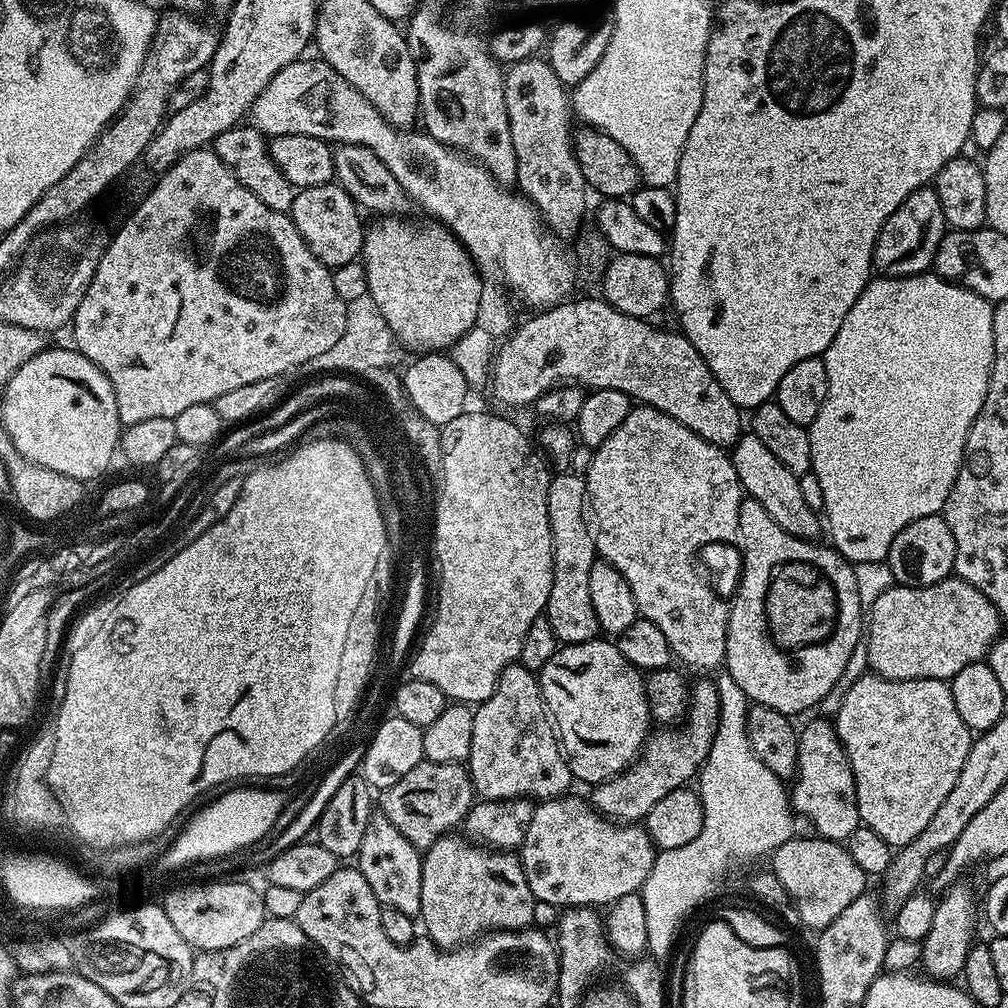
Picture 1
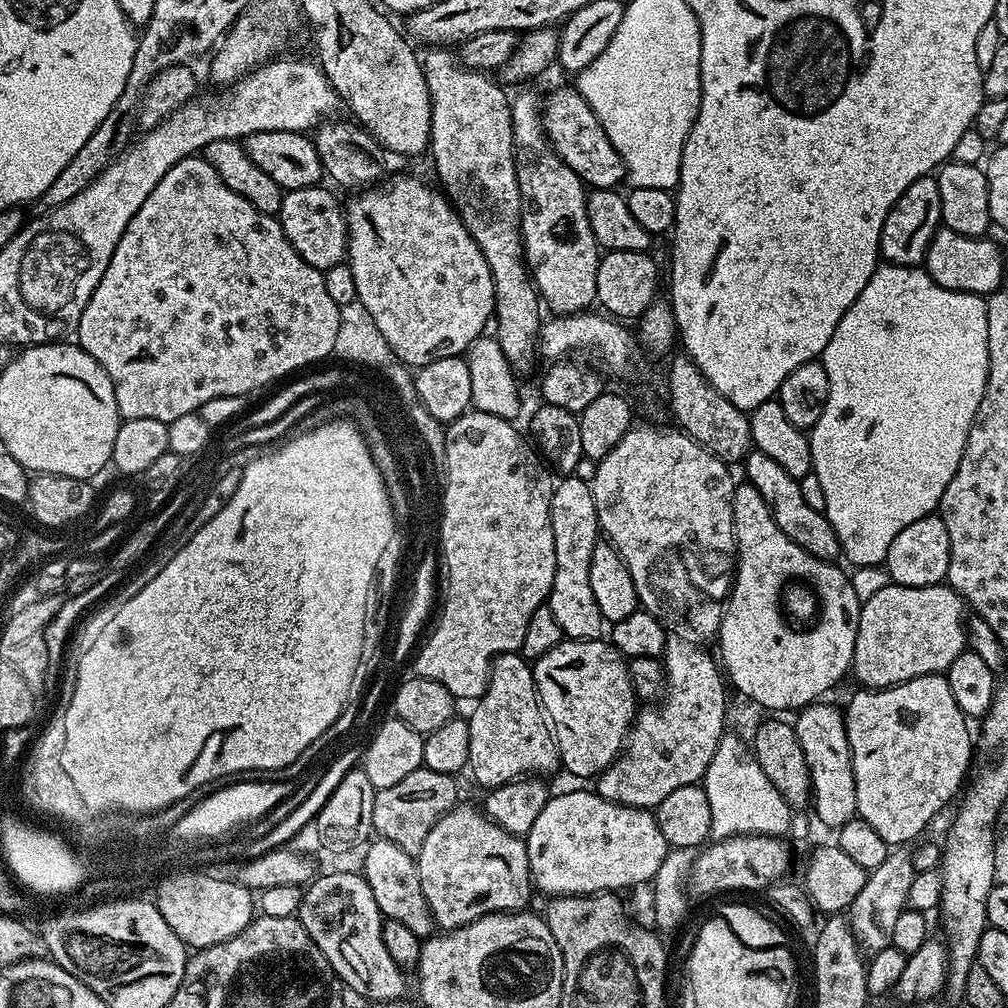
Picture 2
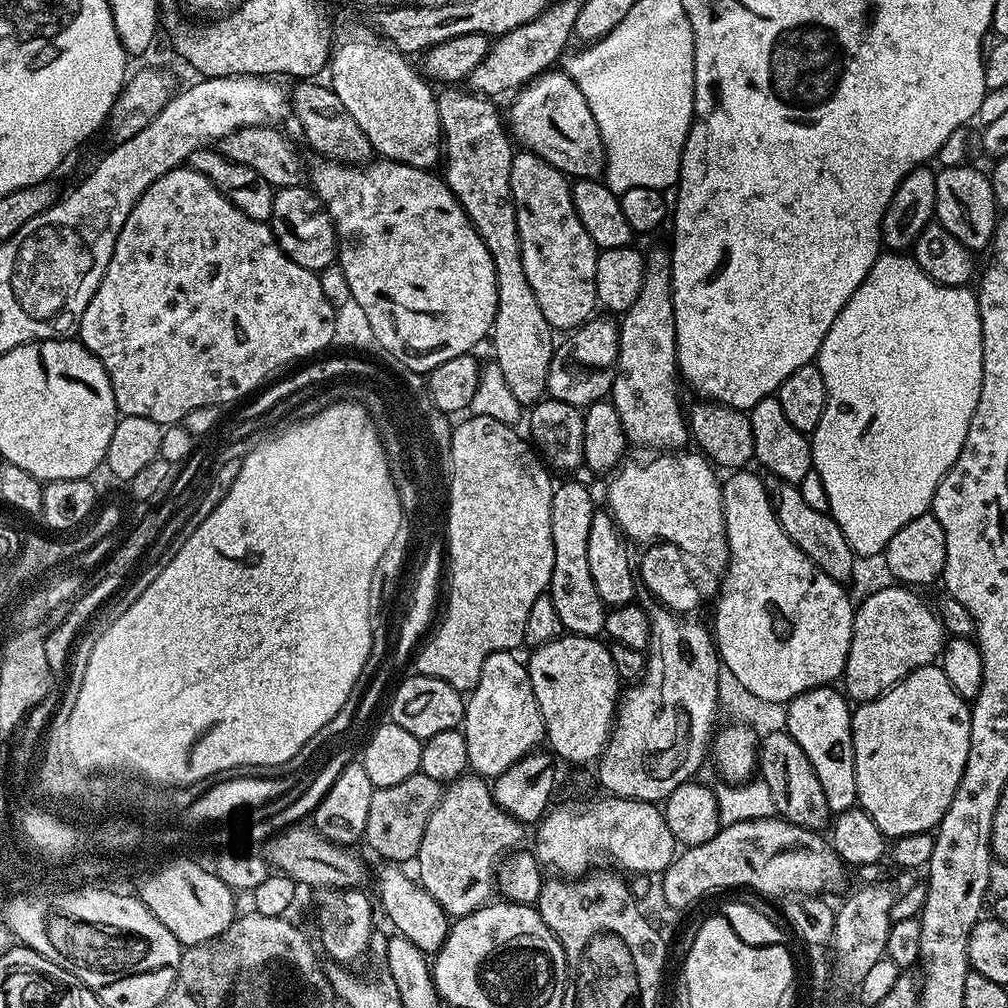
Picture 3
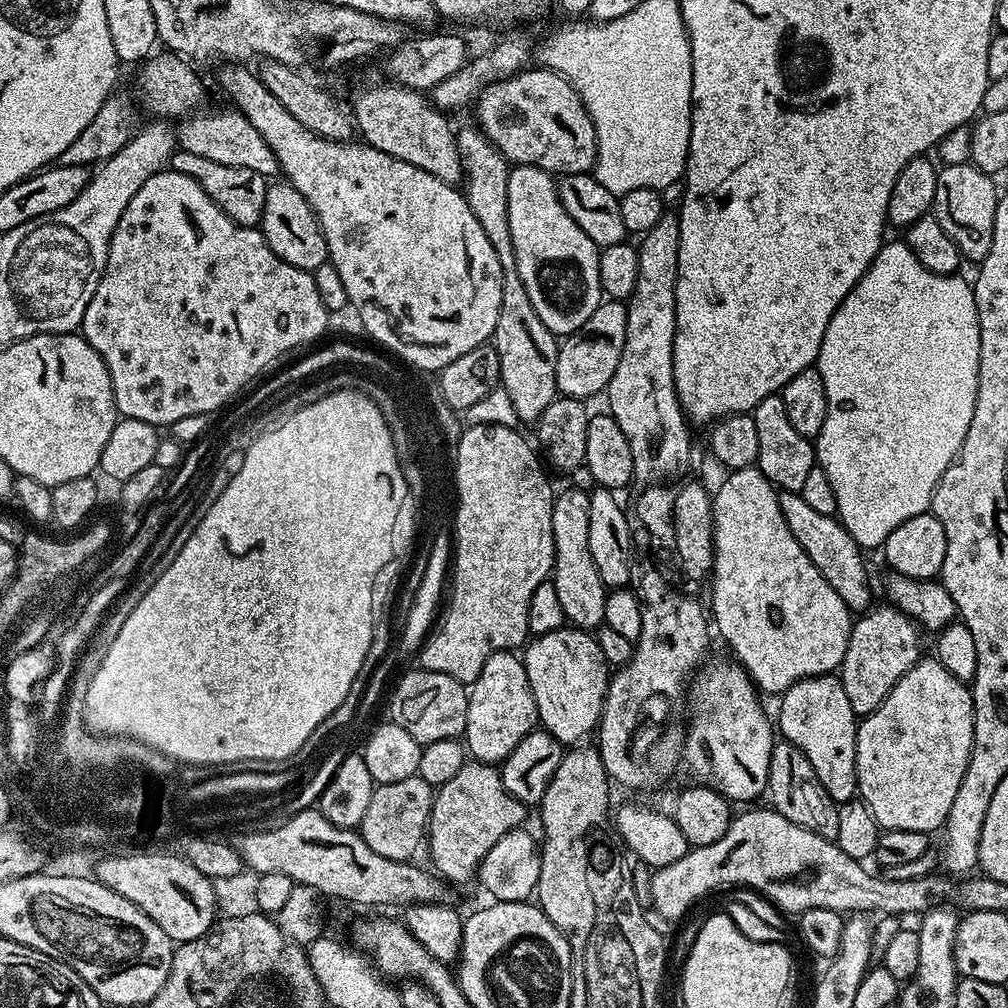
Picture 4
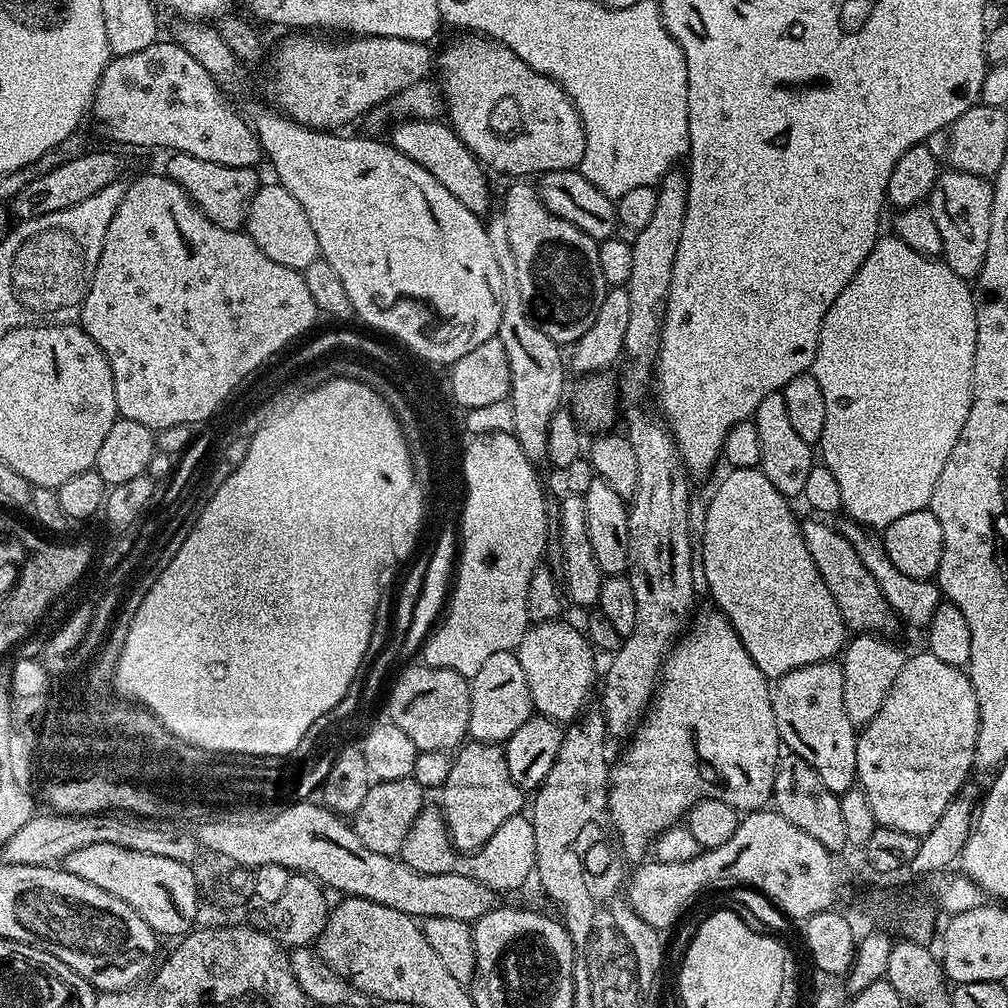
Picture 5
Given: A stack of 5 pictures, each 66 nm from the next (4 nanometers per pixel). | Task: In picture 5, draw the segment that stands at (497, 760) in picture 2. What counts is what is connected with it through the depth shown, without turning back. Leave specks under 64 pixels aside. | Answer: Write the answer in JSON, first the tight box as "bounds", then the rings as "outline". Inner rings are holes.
{"bounds":[470,651,534,745],"outline":[[[515,651],[499,652],[489,658],[478,670],[478,674],[471,677],[470,687],[470,736],[473,741],[482,744],[503,745],[534,715],[530,686],[526,682],[526,674],[522,671],[522,662]]]}

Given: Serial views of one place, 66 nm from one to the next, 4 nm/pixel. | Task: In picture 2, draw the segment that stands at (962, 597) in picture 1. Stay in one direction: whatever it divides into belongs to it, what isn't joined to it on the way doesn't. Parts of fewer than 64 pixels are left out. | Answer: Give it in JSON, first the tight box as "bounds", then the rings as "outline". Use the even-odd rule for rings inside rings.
{"bounds":[850,582,967,689],"outline":[[[889,582],[861,603],[850,672],[865,689],[892,688],[916,676],[947,673],[950,662],[966,651],[967,642],[966,603],[947,583],[902,586]]]}

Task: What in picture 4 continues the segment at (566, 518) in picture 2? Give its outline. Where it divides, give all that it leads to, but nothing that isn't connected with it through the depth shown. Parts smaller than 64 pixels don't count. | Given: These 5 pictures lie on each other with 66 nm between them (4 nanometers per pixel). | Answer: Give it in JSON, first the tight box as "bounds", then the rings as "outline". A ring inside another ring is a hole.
{"bounds":[550,488,608,630],"outline":[[[565,488],[565,492],[557,491],[552,501],[554,566],[550,579],[565,621],[574,628],[595,630],[604,623],[608,592],[602,578],[598,578],[598,566],[594,566],[594,558],[590,555],[590,498],[580,489]]]}

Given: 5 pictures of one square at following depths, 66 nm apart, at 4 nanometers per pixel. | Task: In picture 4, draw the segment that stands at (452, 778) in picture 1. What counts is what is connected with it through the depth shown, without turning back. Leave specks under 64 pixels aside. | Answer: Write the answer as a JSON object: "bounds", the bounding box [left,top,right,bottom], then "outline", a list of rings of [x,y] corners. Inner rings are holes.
{"bounds":[359,776,433,860],"outline":[[[421,776],[402,778],[402,782],[376,784],[366,805],[366,815],[359,826],[360,837],[382,858],[402,860],[413,859],[416,851],[421,851],[428,831],[428,819],[432,816],[433,785],[428,784]]]}

